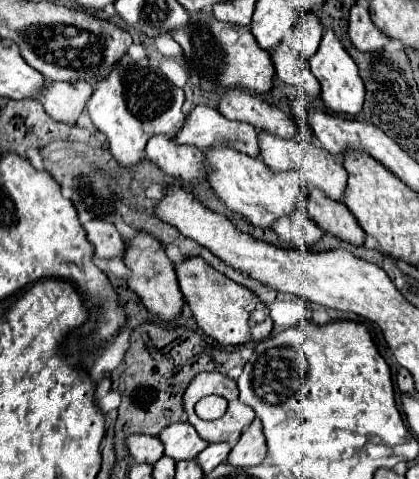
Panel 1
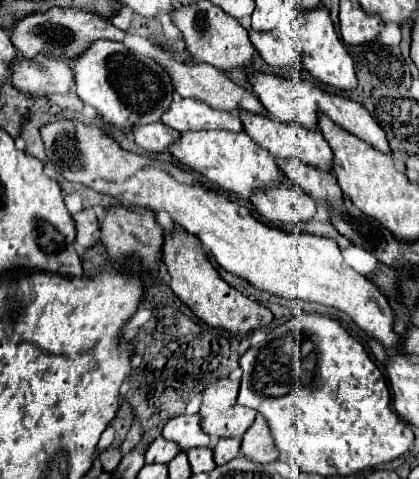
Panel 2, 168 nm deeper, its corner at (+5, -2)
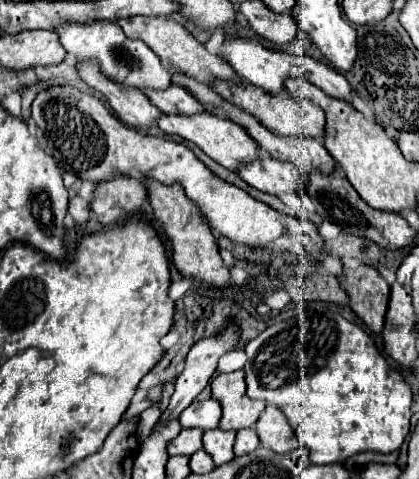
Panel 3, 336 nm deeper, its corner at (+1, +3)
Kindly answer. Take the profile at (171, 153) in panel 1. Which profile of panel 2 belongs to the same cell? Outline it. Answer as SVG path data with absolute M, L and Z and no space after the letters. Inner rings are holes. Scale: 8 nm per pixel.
M150 123L150 125L134 125L132 135L136 145L146 149L148 153L166 153L170 145L174 145L180 137L178 131L162 125L162 123Z

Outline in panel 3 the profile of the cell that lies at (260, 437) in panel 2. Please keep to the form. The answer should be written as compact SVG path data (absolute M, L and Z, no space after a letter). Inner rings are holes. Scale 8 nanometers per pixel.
M266 406L266 410L260 414L256 422L256 432L262 442L262 446L284 454L296 450L302 442L298 436L294 436L294 428L290 428L290 422L286 420L284 412L274 406Z

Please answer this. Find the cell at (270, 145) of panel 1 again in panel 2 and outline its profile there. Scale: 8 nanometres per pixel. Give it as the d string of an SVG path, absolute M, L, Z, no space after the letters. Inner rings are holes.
M240 113L244 131L252 137L252 141L266 149L268 153L272 153L272 157L276 157L278 161L286 161L286 159L300 159L308 165L312 165L314 169L322 169L334 175L334 155L332 149L328 145L328 141L322 137L320 131L308 131L302 125L292 125L292 123L278 123L272 121L270 117L262 117L262 115L252 115L252 113Z

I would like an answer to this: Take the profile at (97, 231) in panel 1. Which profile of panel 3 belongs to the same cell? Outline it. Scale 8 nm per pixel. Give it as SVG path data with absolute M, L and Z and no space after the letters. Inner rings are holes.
M74 196L70 200L70 206L68 206L68 214L78 222L78 224L84 224L88 218L90 218L90 202L80 198L80 196Z

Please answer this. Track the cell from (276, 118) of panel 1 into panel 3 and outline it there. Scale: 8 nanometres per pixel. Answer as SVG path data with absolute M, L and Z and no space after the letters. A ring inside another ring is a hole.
M132 16L132 18L122 18L118 20L120 28L124 30L124 34L128 38L134 38L134 40L142 40L156 56L160 56L160 60L168 66L172 66L174 70L178 72L184 72L186 76L198 80L198 82L204 82L204 84L212 84L212 80L216 78L222 78L222 80L232 80L232 82L238 82L240 78L236 76L236 72L232 70L232 66L222 60L220 56L214 56L210 54L204 44L200 44L182 24L178 24L176 20L172 18L156 18L156 16Z

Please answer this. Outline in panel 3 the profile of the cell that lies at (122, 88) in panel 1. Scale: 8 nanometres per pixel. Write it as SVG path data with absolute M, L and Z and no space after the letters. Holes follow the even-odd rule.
M92 20L92 22L82 22L82 24L60 24L54 30L60 38L60 44L64 50L78 58L96 58L100 62L102 72L120 84L134 86L138 90L142 88L168 88L172 84L172 74L170 70L160 62L160 58L140 40L130 40L122 32L122 28L116 22L102 22L102 20Z

